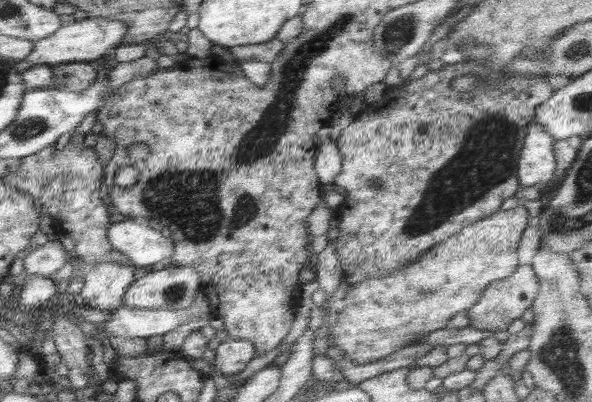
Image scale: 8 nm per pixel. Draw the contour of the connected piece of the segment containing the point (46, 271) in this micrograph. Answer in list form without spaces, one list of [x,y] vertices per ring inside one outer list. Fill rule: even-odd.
[[[58,239],[48,240],[45,245],[36,247],[30,255],[22,259],[24,270],[28,275],[49,277],[62,268],[68,257],[62,254],[63,251],[58,246],[59,242]]]

